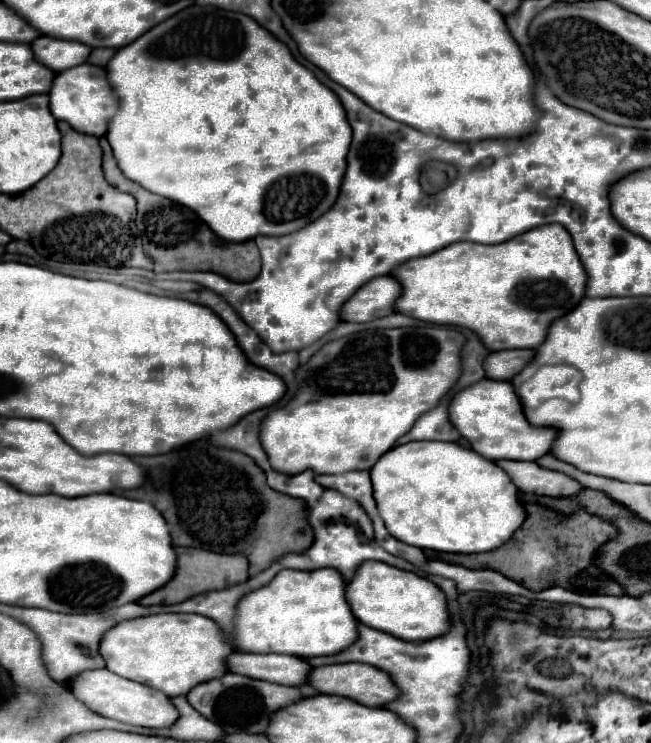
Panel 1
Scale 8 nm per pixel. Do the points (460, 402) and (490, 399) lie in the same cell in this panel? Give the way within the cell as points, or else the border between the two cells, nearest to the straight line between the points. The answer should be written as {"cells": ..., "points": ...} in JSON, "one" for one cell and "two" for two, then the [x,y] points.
{"cells":"one","points":[[475,404]]}

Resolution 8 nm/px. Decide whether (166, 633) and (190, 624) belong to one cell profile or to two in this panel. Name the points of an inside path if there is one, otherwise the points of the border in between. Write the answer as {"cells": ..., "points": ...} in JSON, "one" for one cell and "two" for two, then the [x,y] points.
{"cells":"one","points":[[179,626]]}

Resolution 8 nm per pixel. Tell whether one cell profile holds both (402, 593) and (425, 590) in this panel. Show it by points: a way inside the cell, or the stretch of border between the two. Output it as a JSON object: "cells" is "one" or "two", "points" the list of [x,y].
{"cells":"one","points":[[414,589]]}

